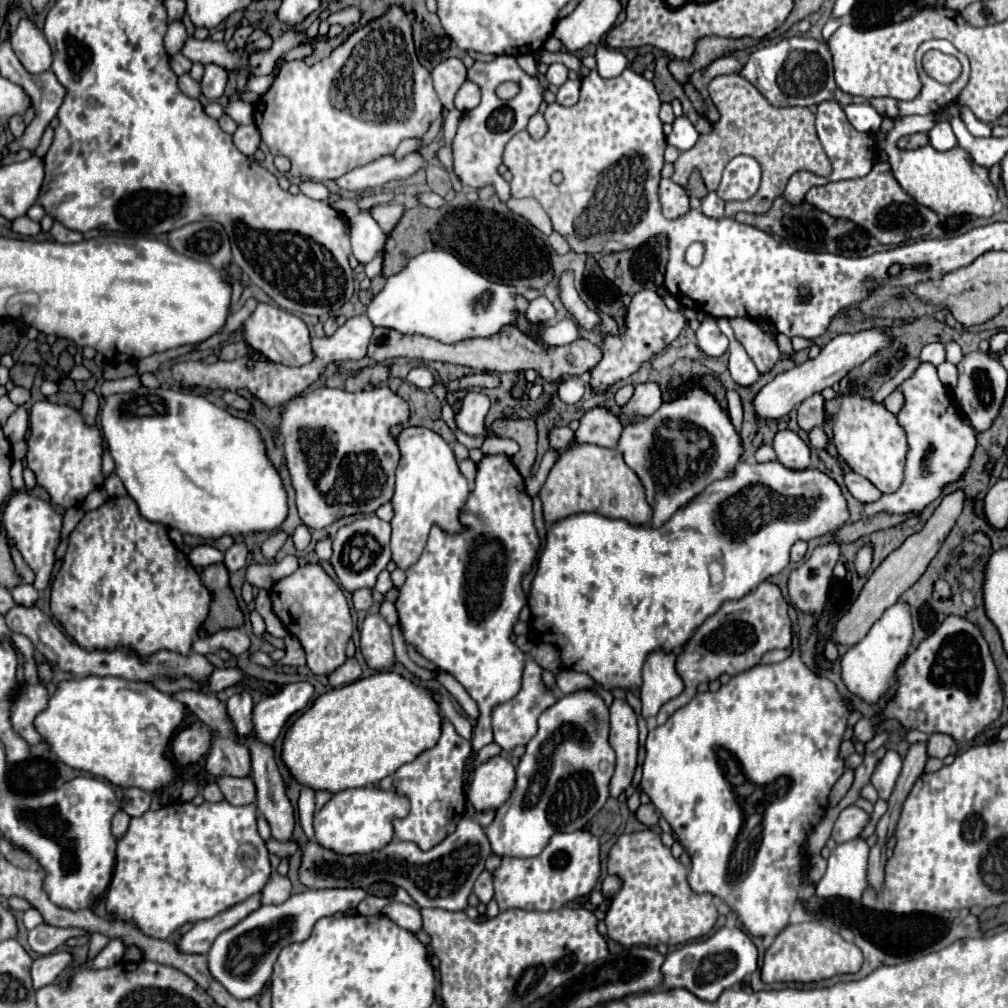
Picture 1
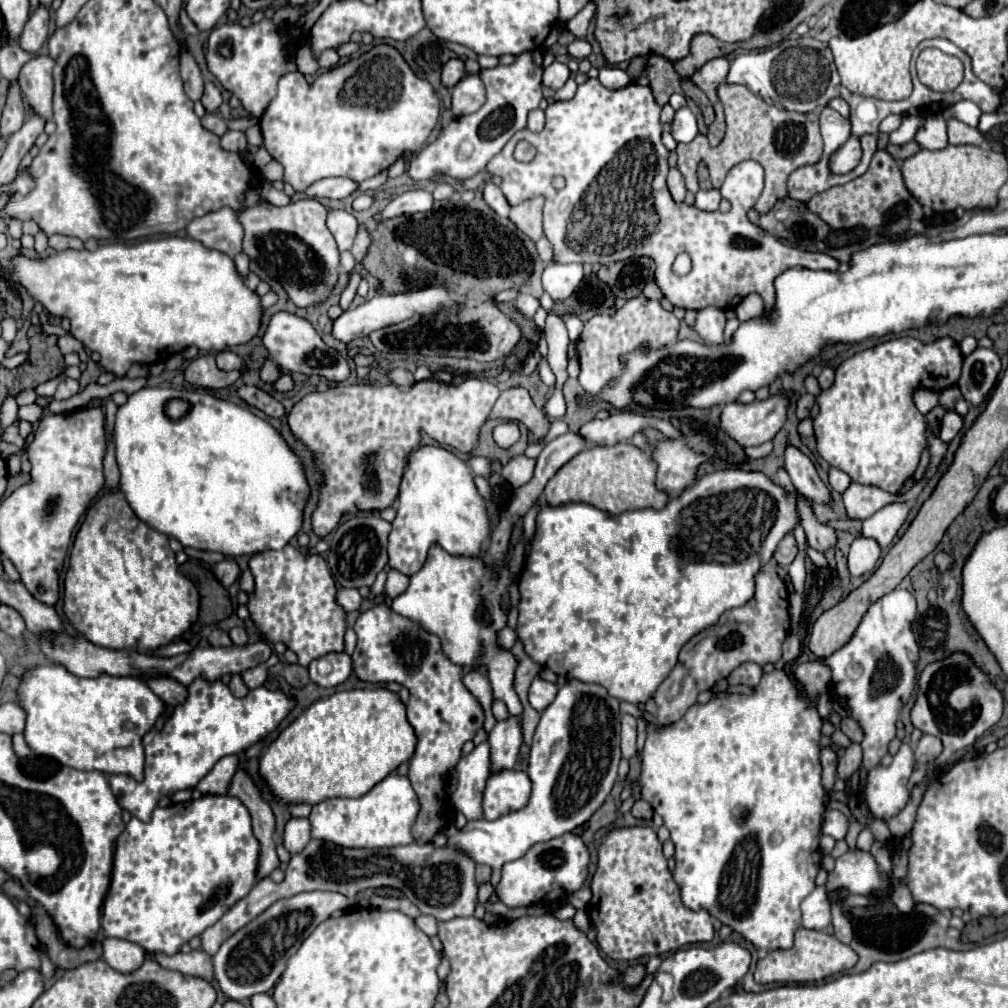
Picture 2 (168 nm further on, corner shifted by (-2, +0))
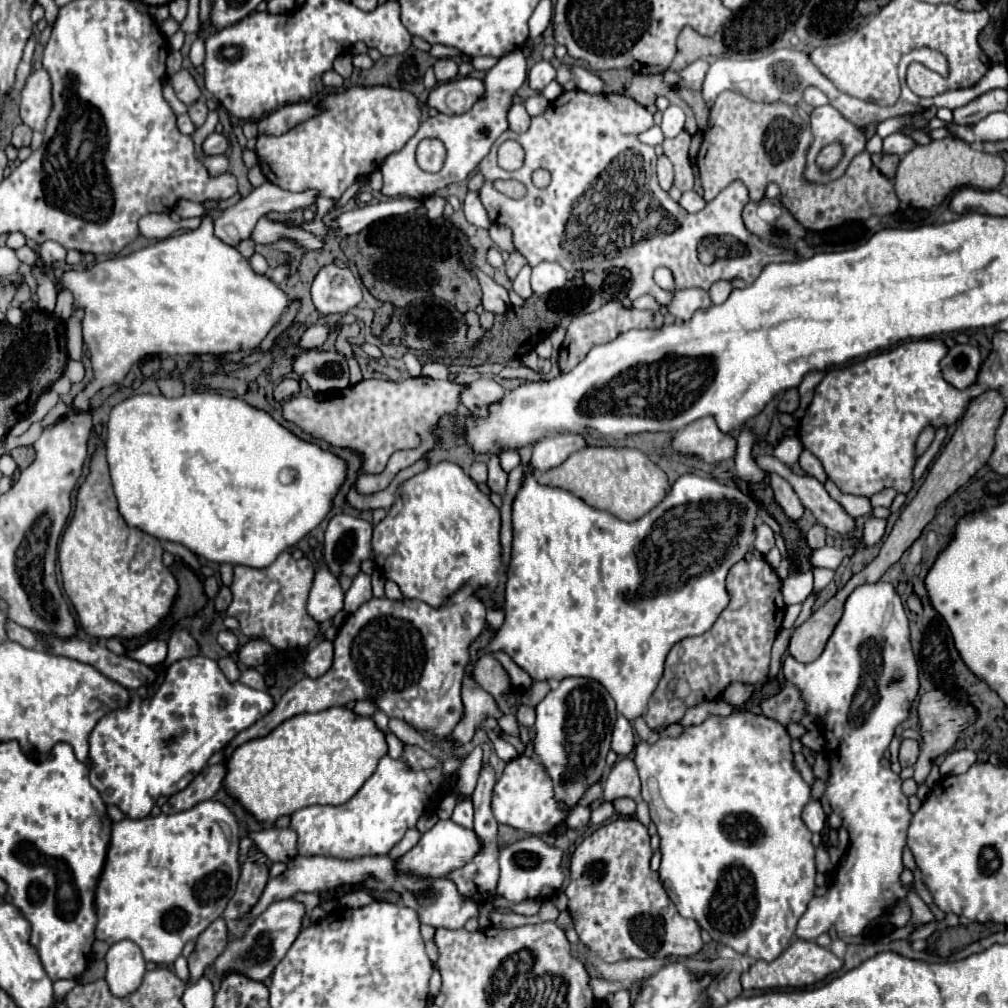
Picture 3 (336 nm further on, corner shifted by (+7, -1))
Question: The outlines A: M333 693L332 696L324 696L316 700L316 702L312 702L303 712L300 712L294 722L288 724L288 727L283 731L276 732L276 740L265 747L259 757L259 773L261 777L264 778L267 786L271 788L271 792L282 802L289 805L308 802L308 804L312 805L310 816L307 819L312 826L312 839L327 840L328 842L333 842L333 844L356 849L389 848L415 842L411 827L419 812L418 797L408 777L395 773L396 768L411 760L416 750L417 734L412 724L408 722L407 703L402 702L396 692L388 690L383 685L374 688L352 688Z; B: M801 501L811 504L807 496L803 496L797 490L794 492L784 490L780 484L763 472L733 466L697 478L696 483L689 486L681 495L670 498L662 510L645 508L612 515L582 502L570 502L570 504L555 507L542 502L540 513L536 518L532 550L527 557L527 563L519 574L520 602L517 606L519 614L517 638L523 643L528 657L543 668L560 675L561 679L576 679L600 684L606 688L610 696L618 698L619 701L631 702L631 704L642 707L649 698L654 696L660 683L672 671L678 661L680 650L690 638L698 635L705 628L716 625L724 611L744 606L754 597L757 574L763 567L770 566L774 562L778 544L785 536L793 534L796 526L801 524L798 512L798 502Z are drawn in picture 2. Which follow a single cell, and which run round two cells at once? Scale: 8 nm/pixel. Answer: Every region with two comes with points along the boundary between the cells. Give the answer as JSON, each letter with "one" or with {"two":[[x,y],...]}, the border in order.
{"A":{"two":[[394,773],[386,775],[366,793],[358,797],[328,797],[312,805]]},"B":"one"}

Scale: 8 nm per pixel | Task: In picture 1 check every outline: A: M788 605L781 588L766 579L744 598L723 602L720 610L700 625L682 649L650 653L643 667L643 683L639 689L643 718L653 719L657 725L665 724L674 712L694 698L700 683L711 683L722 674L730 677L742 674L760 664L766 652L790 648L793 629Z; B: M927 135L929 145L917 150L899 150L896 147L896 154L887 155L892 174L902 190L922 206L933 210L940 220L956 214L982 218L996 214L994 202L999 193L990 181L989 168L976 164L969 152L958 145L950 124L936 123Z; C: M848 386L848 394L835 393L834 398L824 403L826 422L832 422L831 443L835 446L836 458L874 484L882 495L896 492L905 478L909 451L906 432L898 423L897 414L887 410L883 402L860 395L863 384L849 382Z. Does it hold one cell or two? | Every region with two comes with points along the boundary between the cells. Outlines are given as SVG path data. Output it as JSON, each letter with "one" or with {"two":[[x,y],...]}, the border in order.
{"A":{"two":[[676,652],[674,667],[683,687],[677,695],[668,699],[659,708],[653,719]]},"B":{"two":[[928,145],[939,151],[944,151],[957,145]]},"C":"one"}

